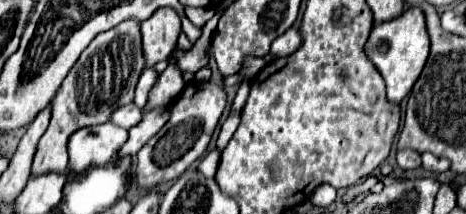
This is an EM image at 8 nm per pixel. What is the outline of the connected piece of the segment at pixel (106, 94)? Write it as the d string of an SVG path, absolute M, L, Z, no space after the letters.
M125 20L111 30L101 32L95 40L83 50L61 88L53 98L51 124L47 132L41 136L31 176L41 174L65 174L67 172L67 138L83 126L103 124L109 120L113 108L121 104L129 104L133 100L133 90L137 84L137 76L143 70L141 58L141 32L137 20Z

